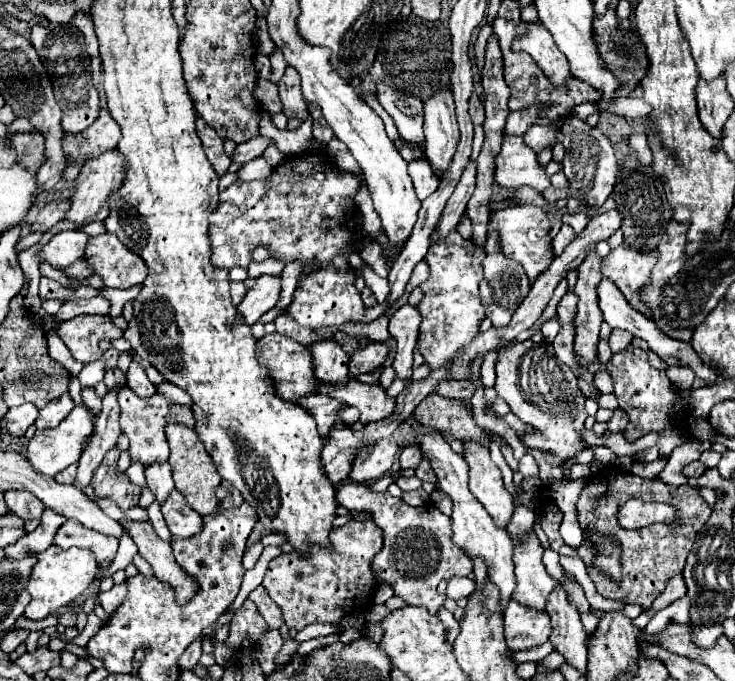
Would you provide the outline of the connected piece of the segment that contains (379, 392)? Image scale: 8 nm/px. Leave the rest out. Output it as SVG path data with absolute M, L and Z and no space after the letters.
M351 377L349 385L343 385L343 387L331 387L321 383L321 393L359 409L361 423L373 423L395 413L395 399L389 397L385 389L377 383L367 385Z

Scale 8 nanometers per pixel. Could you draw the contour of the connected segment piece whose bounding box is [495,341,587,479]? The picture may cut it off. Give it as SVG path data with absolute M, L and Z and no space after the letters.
M525 341L511 347L501 347L497 361L495 389L505 399L511 411L533 431L521 435L521 443L527 449L539 449L561 461L563 479L569 479L575 457L585 449L583 423L587 419L585 395L577 391L577 379L567 365L559 365L553 355L541 355L541 343Z

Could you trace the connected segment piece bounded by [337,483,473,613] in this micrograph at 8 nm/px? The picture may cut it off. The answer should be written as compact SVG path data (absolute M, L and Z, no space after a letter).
M345 483L337 487L337 503L351 513L369 509L375 523L383 529L383 551L375 555L373 569L379 583L389 583L397 597L407 605L423 605L429 613L437 613L445 601L445 589L451 577L469 575L473 563L469 557L457 551L457 545L451 541L451 519L443 515L433 503L421 507L411 507L389 493L373 493L367 485Z

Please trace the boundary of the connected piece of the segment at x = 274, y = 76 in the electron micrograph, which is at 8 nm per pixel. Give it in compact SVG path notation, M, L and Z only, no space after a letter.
M277 49L269 59L271 59L271 83L277 85L281 81L281 75L285 73L287 63L285 63L285 59L281 55L281 49Z

